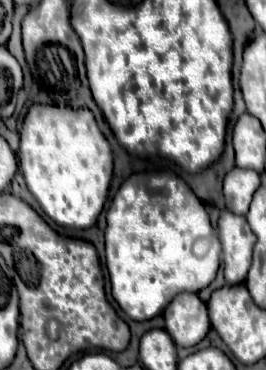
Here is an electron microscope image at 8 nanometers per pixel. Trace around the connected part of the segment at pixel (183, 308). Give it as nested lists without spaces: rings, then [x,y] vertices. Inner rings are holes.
[[[196,294],[176,296],[164,312],[164,322],[172,340],[184,348],[200,344],[210,330],[206,304]]]

